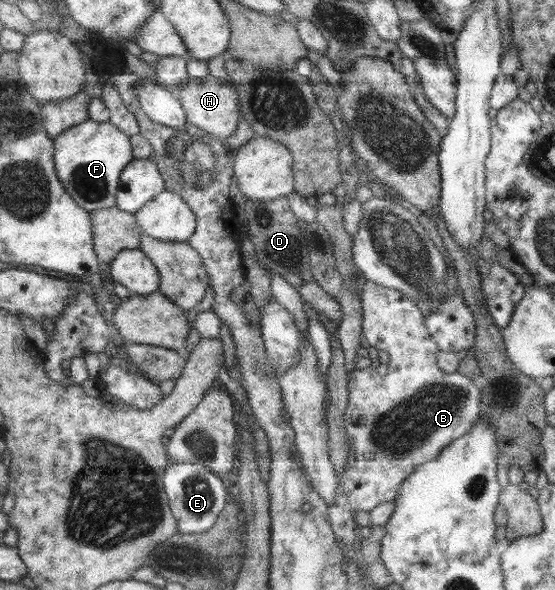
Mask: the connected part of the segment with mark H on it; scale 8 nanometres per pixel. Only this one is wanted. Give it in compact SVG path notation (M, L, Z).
M212 75L206 78L191 78L189 82L180 87L181 101L186 108L188 121L199 127L202 133L210 133L216 137L230 140L236 135L240 127L240 110L244 110L238 102L238 93L230 82L220 81Z

